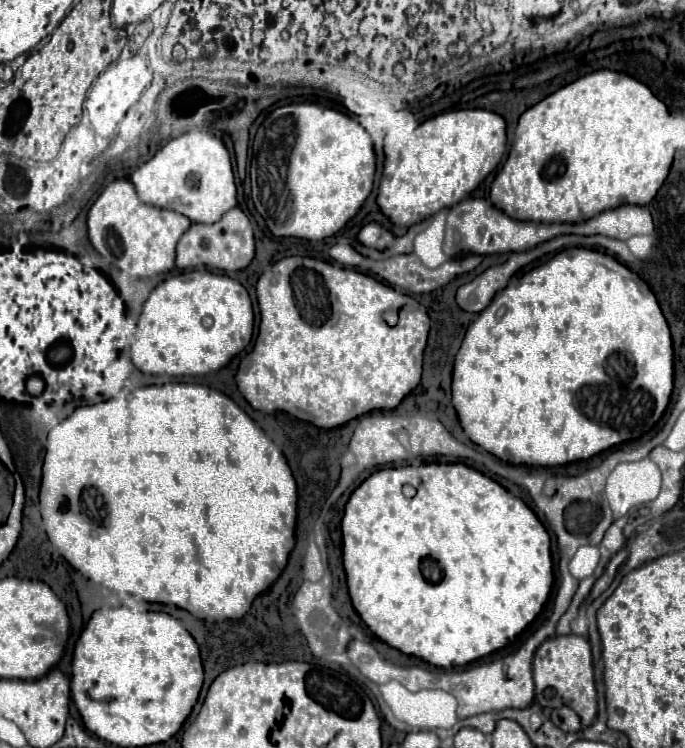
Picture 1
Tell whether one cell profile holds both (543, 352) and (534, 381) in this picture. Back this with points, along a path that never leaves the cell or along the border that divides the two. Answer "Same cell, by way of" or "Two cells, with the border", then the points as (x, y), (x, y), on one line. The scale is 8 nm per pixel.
Same cell, by way of (533, 365)

